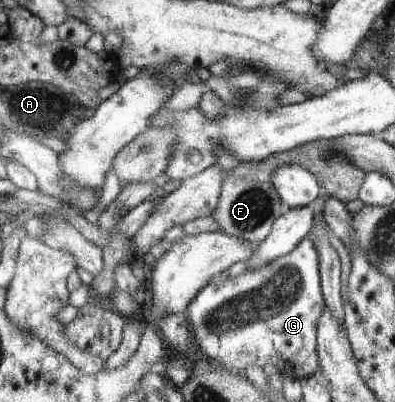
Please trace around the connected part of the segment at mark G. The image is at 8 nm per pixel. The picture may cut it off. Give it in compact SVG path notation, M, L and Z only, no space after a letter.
M309 235L289 255L274 259L259 269L248 269L222 283L218 279L211 280L185 311L189 329L195 335L199 350L207 358L217 359L221 368L234 373L271 364L283 376L299 381L316 375L320 370L320 357L316 350L319 323L323 314L327 313L320 265L320 251Z

